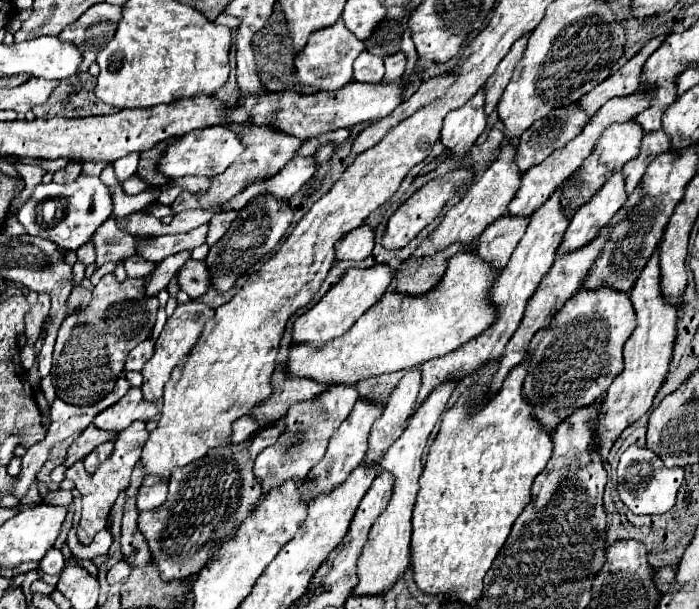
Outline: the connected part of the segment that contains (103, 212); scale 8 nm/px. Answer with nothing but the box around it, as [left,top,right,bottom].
[19,174,113,250]

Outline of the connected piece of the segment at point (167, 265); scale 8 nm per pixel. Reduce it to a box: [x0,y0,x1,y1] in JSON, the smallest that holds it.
[147,250,191,296]

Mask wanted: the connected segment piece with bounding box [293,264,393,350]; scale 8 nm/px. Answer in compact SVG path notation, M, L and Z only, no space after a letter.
M385 264L371 266L367 270L361 268L349 268L341 282L333 286L319 304L315 304L309 312L301 314L293 324L293 344L309 344L311 348L321 348L333 338L339 338L339 334L347 334L351 326L375 304L379 298L387 292L389 284L393 280L393 272Z

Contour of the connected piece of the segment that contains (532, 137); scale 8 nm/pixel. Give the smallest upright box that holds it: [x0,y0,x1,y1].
[515,104,587,174]

